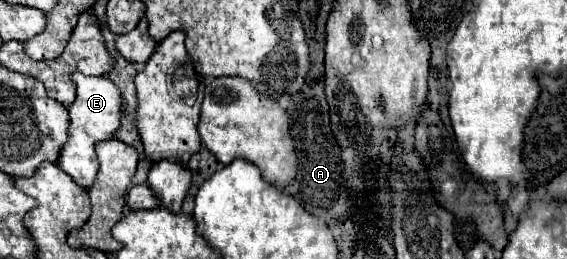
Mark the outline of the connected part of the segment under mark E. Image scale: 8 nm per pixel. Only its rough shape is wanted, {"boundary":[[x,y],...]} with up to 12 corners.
{"boundary":[[74,73],[70,137],[58,167],[82,189],[98,173],[96,143],[114,139],[124,117],[108,77]]}

